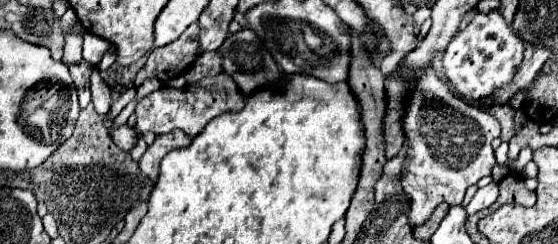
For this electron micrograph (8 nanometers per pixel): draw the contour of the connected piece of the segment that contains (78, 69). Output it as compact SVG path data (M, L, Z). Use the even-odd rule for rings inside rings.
M81 60L81 62L75 62L75 64L69 64L69 72L73 76L73 82L75 82L75 88L79 92L79 106L85 108L89 102L91 102L91 92L89 92L89 78L91 78L91 70L95 66L87 60Z

